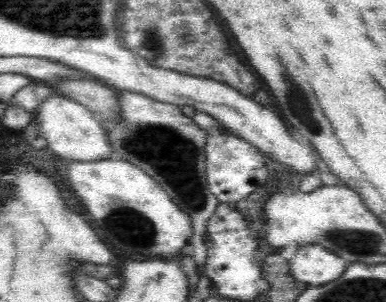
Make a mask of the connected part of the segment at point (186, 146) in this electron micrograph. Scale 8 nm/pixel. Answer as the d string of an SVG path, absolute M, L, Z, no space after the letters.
M121 90L117 100L123 122L115 124L111 132L107 132L111 124L105 122L104 126L107 139L113 146L111 149L123 160L145 170L174 201L179 200L175 204L191 217L193 228L190 242L185 245L185 248L181 248L180 254L192 256L196 265L199 265L197 268L201 272L200 282L212 283L205 273L207 248L203 242L207 220L211 218L218 203L206 180L205 144L209 131L201 129L192 117L183 113L183 108L176 104L157 102L130 90L127 92Z

